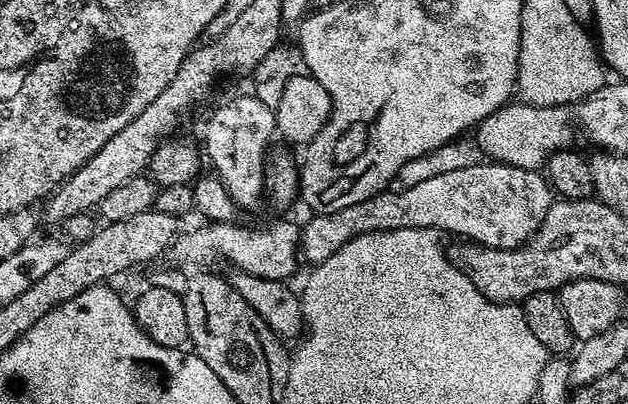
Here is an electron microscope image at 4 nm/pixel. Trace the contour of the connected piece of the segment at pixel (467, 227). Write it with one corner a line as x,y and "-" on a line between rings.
496,161
476,162
470,167
452,170
451,173
441,173
439,177
431,177
420,185
401,187
380,191
367,201
359,201
359,205
347,205
347,209
339,209
335,213
313,213
308,217
305,227
299,231
299,255
309,265
322,263
331,253
343,249
347,241
359,237
363,233
390,231
391,229
415,229
430,227
442,233
450,231
453,235
462,235
462,240
491,249
515,249
524,247
533,235
543,225
543,217
547,217
547,209
554,202
555,195
551,184
541,171
528,171
512,167

